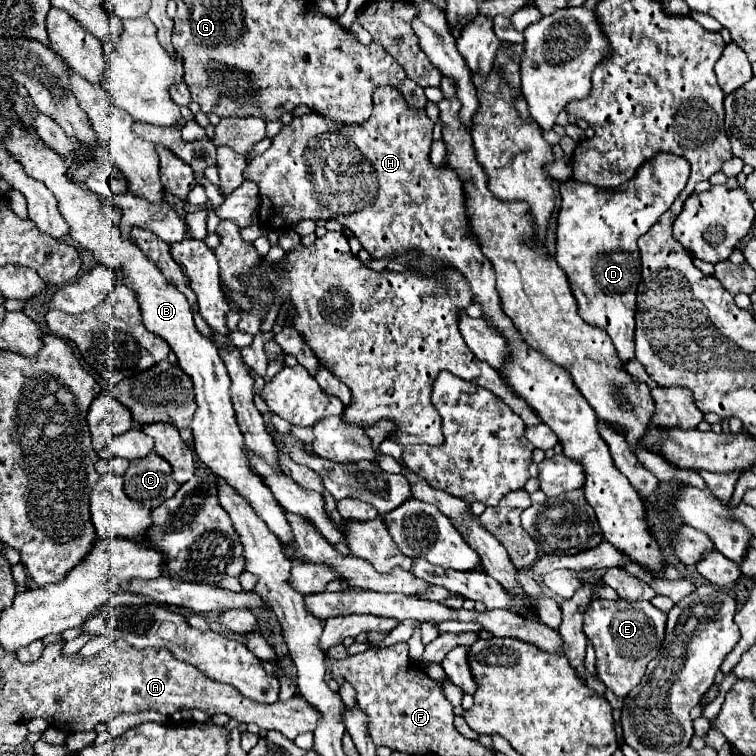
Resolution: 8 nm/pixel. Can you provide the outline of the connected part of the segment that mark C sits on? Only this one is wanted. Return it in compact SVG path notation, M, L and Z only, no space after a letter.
M153 451L143 459L133 459L123 477L127 495L147 509L159 507L179 489L179 483L171 479L171 465Z

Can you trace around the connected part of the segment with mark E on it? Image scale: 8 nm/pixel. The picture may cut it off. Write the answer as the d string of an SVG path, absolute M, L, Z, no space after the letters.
M595 599L587 607L583 631L597 653L599 679L619 697L625 697L643 677L647 663L659 653L667 615L649 601L607 601Z

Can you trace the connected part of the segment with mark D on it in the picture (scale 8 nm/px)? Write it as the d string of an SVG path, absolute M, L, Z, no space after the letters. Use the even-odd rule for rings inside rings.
M659 153L653 159L647 159L633 179L611 191L583 185L573 179L561 183L555 261L567 273L579 305L579 315L589 325L607 331L623 363L635 359L635 293L641 279L637 239L671 207L687 185L689 171L691 165L685 157ZM569 235L575 237L575 243L569 243Z

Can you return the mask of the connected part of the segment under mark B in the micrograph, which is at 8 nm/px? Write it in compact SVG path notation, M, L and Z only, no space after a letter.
M23 123L15 125L11 129L11 135L9 135L9 141L5 143L5 147L23 165L27 175L31 175L37 181L43 181L55 193L55 197L59 201L59 211L61 211L63 219L67 221L67 225L71 227L71 233L69 233L71 239L77 241L79 245L87 247L99 263L111 267L113 271L117 271L117 267L119 267L119 271L123 271L125 283L137 293L145 327L149 331L153 331L155 335L163 337L171 345L171 349L177 355L179 367L183 367L183 371L193 379L197 411L195 411L191 427L193 427L193 435L195 435L193 449L199 455L199 459L215 475L223 477L243 499L247 499L247 503L251 503L251 509L259 515L259 519L263 519L263 523L269 527L269 531L275 533L283 545L293 547L293 531L291 531L291 525L285 517L285 509L271 495L271 489L263 483L263 479L259 479L259 475L255 475L255 471L251 471L251 465L247 463L247 449L243 445L243 433L239 431L235 411L231 407L231 379L227 375L227 367L223 367L223 359L221 359L213 339L203 337L197 331L187 299L175 287L171 287L165 281L165 277L141 253L141 249L135 243L125 243L121 239L119 229L111 229L107 225L105 211L101 209L97 195L91 191L83 191L79 185L71 183L69 177L65 175L65 169L67 169L65 161L55 151L51 151L49 147L37 143L27 133L27 127Z

